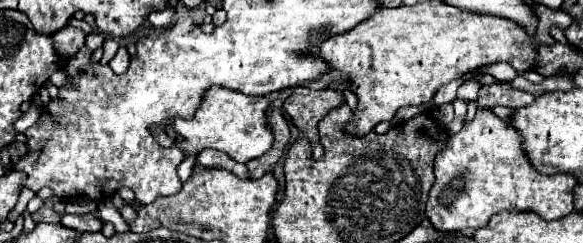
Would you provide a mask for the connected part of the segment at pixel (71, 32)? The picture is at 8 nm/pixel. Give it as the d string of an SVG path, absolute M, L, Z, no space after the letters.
M71 25L63 27L53 35L53 47L57 49L57 55L63 59L77 53L77 49L83 47L83 43L85 43L85 33Z

